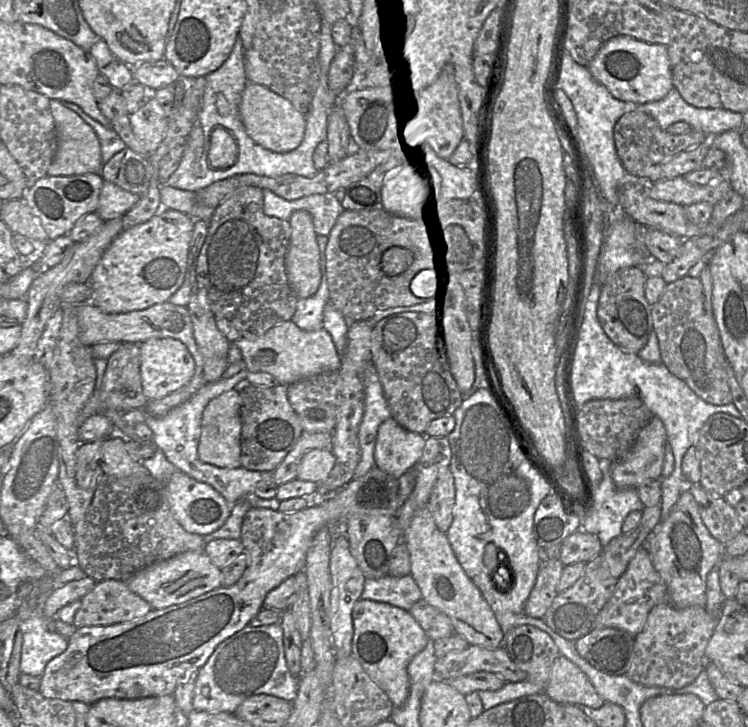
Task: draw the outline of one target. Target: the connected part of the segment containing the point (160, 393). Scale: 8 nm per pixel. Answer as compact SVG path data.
M151 338L139 345L142 391L148 400L160 399L175 392L192 379L195 361L187 347L173 338Z

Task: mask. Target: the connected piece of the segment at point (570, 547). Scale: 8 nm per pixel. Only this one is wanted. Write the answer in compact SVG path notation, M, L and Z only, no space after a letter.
M577 530L562 541L559 560L564 566L577 562L588 563L601 552L602 545L597 536Z

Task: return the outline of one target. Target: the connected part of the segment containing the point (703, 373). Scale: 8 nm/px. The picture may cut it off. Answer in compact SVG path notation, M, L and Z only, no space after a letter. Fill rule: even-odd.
M686 275L666 285L659 300L651 306L653 328L659 342L662 363L668 370L683 380L702 400L713 405L726 405L732 402L727 382L727 359L722 346L719 330L714 316L704 307L703 287L700 278Z

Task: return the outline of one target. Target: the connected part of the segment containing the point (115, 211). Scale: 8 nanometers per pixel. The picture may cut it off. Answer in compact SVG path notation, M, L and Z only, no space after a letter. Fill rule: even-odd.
M104 181L97 207L103 221L121 218L139 200L140 196L126 191L112 182Z

